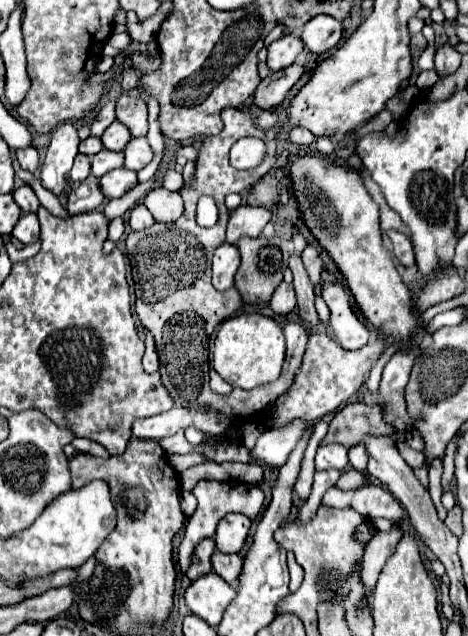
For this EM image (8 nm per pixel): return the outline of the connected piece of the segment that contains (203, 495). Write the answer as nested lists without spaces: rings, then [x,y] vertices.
[[[201,480],[193,488],[193,496],[197,498],[197,510],[187,520],[185,538],[183,538],[181,548],[179,548],[179,566],[181,566],[183,574],[191,566],[191,556],[195,552],[195,546],[201,540],[205,540],[205,538],[213,538],[215,536],[217,524],[219,524],[219,520],[225,514],[229,514],[229,512],[241,512],[241,514],[247,514],[247,518],[255,520],[259,516],[259,512],[263,510],[263,502],[265,502],[265,494],[263,494],[263,490],[259,486],[245,484],[245,482],[239,482],[239,480],[225,480],[225,482],[219,482],[219,480]]]

